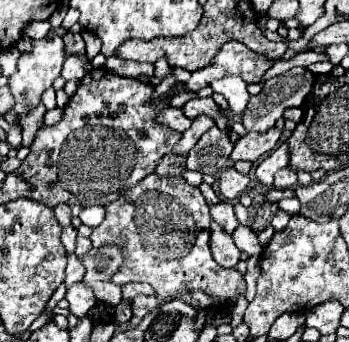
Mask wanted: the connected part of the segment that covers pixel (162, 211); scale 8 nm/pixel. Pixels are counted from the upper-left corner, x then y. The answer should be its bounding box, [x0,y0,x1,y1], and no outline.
[90,174,246,312]

